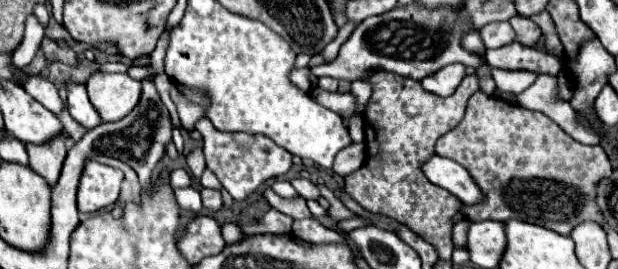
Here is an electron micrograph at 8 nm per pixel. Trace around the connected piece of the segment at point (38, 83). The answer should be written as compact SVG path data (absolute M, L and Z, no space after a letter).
M30 75L22 87L24 87L36 101L40 101L46 109L50 109L52 113L56 113L56 115L62 113L62 109L64 109L64 101L60 99L58 89L54 87L54 83L50 83L48 79Z

